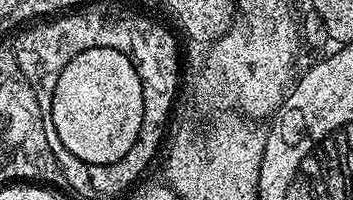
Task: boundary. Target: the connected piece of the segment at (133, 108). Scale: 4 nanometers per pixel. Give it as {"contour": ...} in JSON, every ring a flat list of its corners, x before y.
{"contour":[[92,47,67,61,52,80,51,117,55,121,54,136,70,156,82,159,85,165,117,162,135,144,143,119,143,85,135,65,121,51,110,47]]}

